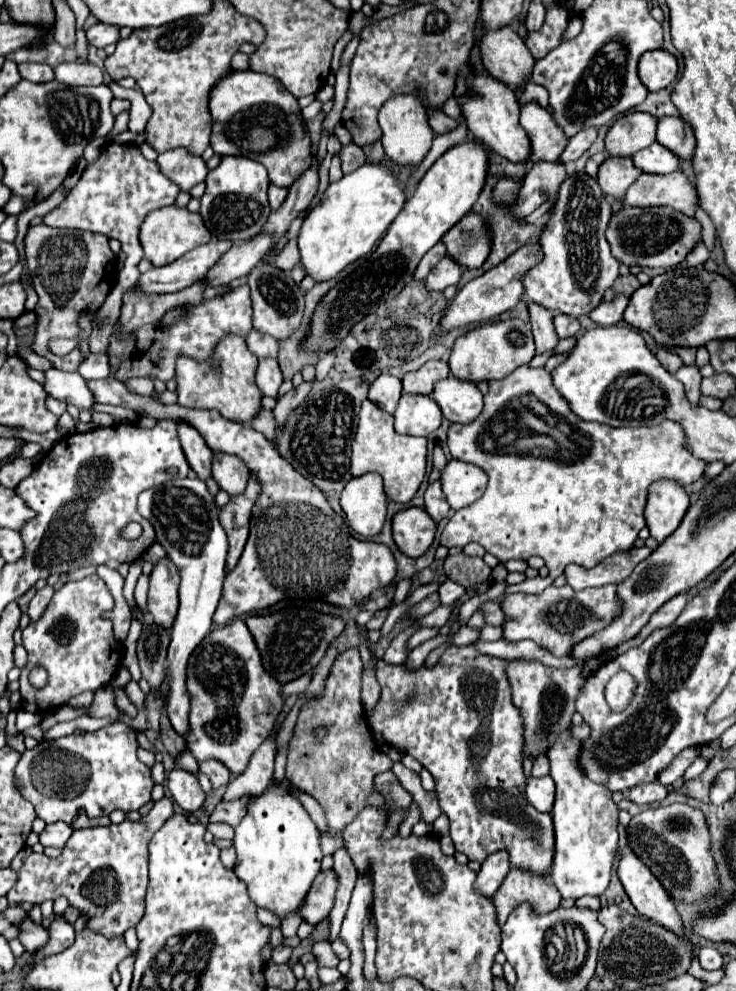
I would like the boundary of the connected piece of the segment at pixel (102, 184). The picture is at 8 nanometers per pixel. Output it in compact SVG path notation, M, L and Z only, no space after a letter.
M107 143L101 149L101 155L95 163L87 165L83 171L79 183L71 189L71 193L65 197L65 201L51 213L43 217L43 223L49 227L59 229L77 229L77 231L93 231L107 235L109 239L121 241L121 249L125 251L125 269L117 273L117 283L107 297L107 301L101 305L101 309L95 313L93 329L89 335L89 353L105 353L107 351L107 335L111 335L111 323L119 319L121 313L121 299L123 291L127 287L135 285L139 279L137 263L143 259L143 249L139 243L139 227L149 211L173 205L175 197L179 193L179 187L171 183L161 171L155 161L147 161L137 145L121 145L121 143Z

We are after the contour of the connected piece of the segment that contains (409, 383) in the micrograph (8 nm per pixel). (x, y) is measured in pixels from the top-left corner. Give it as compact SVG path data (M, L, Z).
M427 361L421 369L403 377L403 391L413 395L431 395L437 381L449 377L449 365L445 361Z

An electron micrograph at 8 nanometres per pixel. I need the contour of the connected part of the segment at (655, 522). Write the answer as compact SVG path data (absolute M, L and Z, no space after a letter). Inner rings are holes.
M659 481L649 487L649 499L645 507L645 521L659 543L663 543L683 521L689 507L689 495L673 481Z

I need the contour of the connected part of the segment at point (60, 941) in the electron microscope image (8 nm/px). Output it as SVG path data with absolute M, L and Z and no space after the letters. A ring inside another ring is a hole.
M55 915L47 931L49 931L47 947L41 947L41 951L35 951L35 955L29 955L27 967L33 967L35 963L39 963L47 955L65 951L75 941L75 929L73 929L73 925L67 919L63 919L63 915Z

